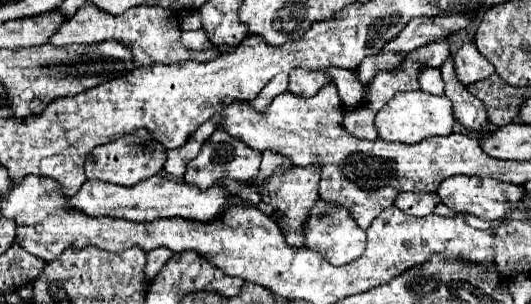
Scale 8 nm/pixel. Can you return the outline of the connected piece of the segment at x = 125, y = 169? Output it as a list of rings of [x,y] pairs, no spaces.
[[[138,129],[130,135],[124,135],[112,143],[104,143],[100,147],[96,147],[84,163],[86,169],[86,177],[88,179],[100,179],[100,181],[108,181],[108,183],[118,183],[118,185],[134,185],[142,179],[148,179],[156,173],[162,171],[166,163],[166,147],[154,139],[150,135],[150,131],[146,129]]]

